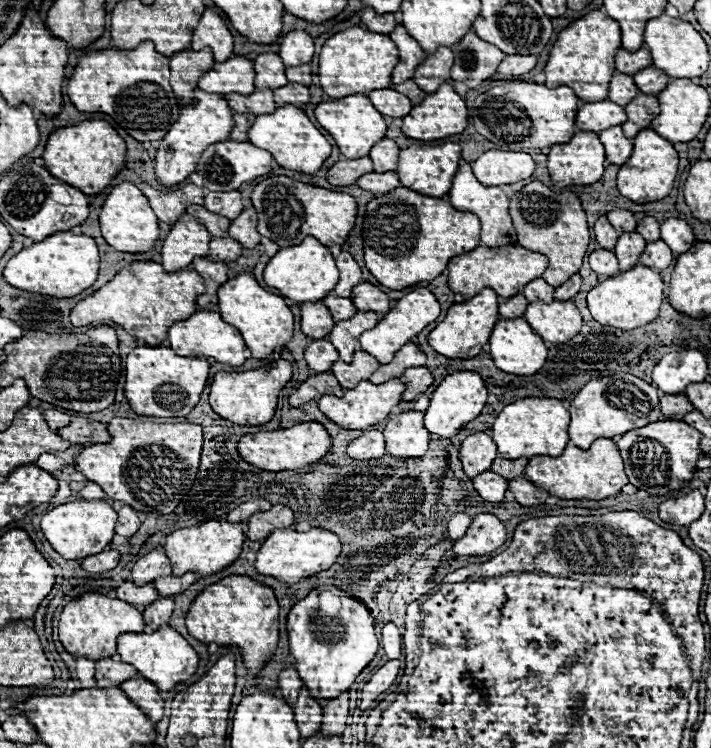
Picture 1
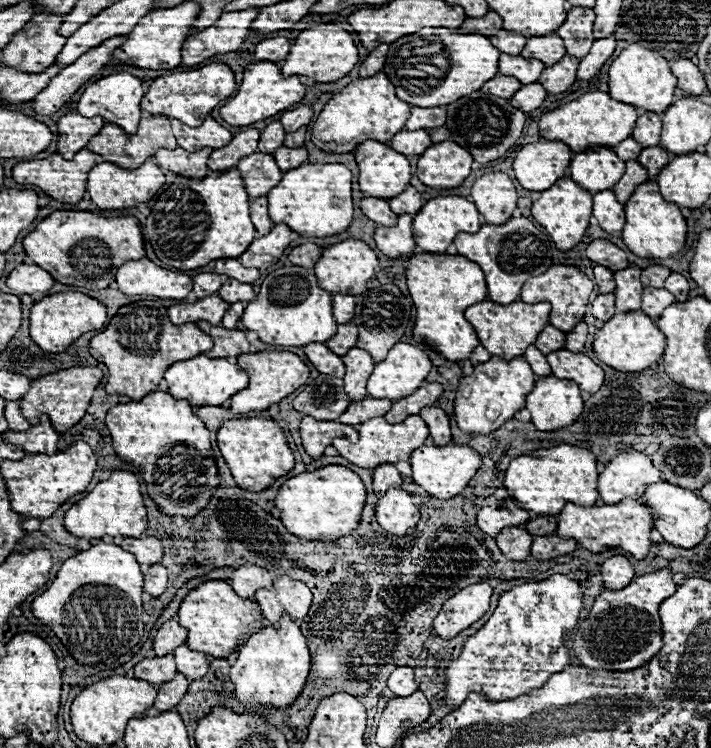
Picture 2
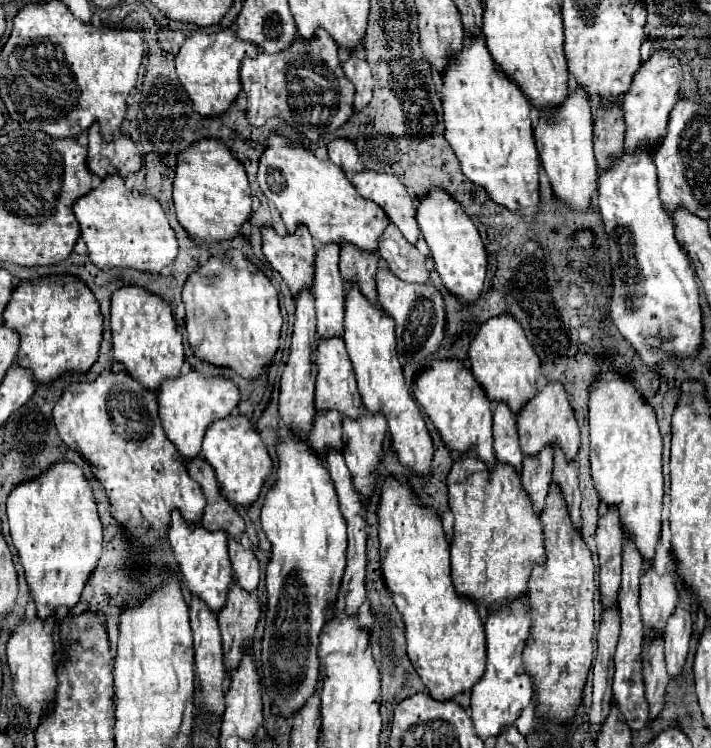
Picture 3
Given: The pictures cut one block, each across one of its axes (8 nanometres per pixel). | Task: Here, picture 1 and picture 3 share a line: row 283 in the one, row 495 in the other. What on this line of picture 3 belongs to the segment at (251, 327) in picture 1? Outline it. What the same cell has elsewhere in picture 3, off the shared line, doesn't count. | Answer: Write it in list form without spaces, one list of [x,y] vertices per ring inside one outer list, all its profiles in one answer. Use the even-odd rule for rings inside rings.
[[[230,414],[208,426],[202,442],[202,456],[216,470],[216,478],[222,490],[226,492],[228,500],[232,504],[242,504],[242,506],[250,506],[258,498],[260,488],[272,468],[272,460],[268,456],[264,442],[260,440],[250,420],[244,418],[242,414]]]

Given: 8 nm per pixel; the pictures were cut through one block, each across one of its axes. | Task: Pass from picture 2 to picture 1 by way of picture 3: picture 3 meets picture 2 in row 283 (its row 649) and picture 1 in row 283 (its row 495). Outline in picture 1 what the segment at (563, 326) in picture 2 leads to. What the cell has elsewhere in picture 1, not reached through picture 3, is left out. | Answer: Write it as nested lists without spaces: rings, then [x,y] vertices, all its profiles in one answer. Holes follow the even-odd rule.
[[[530,182],[510,198],[510,216],[518,234],[518,244],[548,256],[550,264],[542,278],[550,286],[556,288],[562,280],[568,280],[580,270],[590,240],[590,228],[576,192],[546,186],[544,182]]]

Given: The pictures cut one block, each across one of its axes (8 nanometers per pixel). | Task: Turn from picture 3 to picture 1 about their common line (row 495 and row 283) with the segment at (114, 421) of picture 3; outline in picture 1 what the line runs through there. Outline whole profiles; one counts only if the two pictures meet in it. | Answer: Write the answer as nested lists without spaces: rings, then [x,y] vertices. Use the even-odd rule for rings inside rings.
[[[136,260],[126,264],[100,290],[80,300],[70,312],[70,322],[74,326],[88,326],[112,320],[122,328],[126,328],[126,332],[130,332],[134,338],[142,340],[144,344],[160,346],[166,340],[166,332],[174,322],[186,320],[194,314],[196,298],[202,292],[204,292],[204,282],[194,270],[180,268],[176,272],[166,272],[162,264],[150,260]]]

